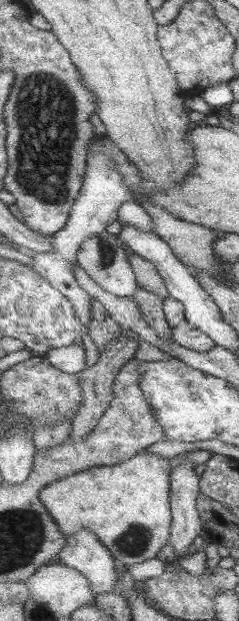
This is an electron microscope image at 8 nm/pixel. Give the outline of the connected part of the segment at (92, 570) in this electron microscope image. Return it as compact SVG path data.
M82 530L78 534L69 536L67 546L58 559L67 566L81 571L97 595L117 592L117 585L120 583L118 561L94 532Z

